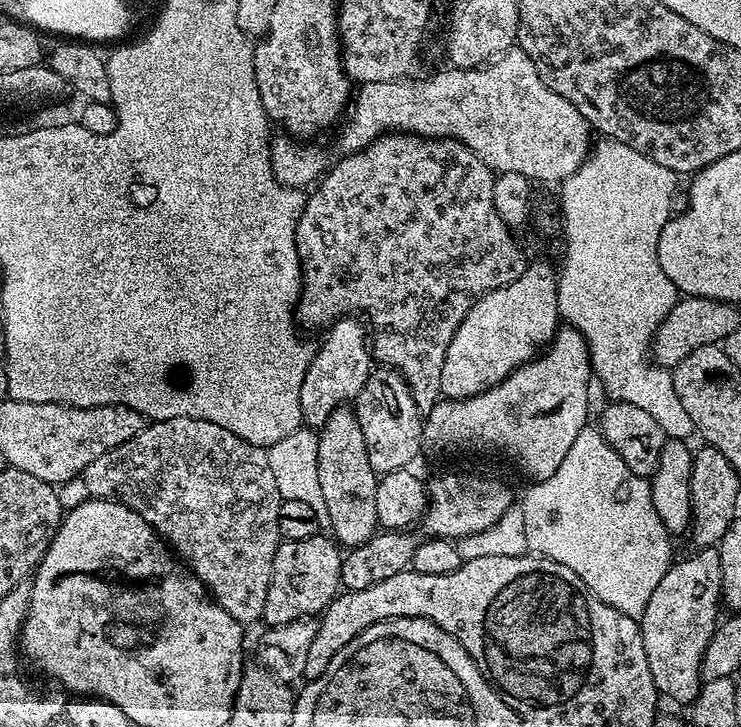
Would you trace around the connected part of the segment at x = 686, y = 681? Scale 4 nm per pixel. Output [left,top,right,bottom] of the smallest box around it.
[638,546,722,706]

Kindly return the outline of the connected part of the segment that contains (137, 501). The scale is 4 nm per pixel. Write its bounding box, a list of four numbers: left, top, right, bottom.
[82,418,282,626]

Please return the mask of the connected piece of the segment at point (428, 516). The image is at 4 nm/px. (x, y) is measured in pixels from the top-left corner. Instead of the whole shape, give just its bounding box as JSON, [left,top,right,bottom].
[422,472,513,538]

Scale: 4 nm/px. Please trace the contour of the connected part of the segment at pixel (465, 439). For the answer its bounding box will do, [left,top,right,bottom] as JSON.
[422,326,594,482]

